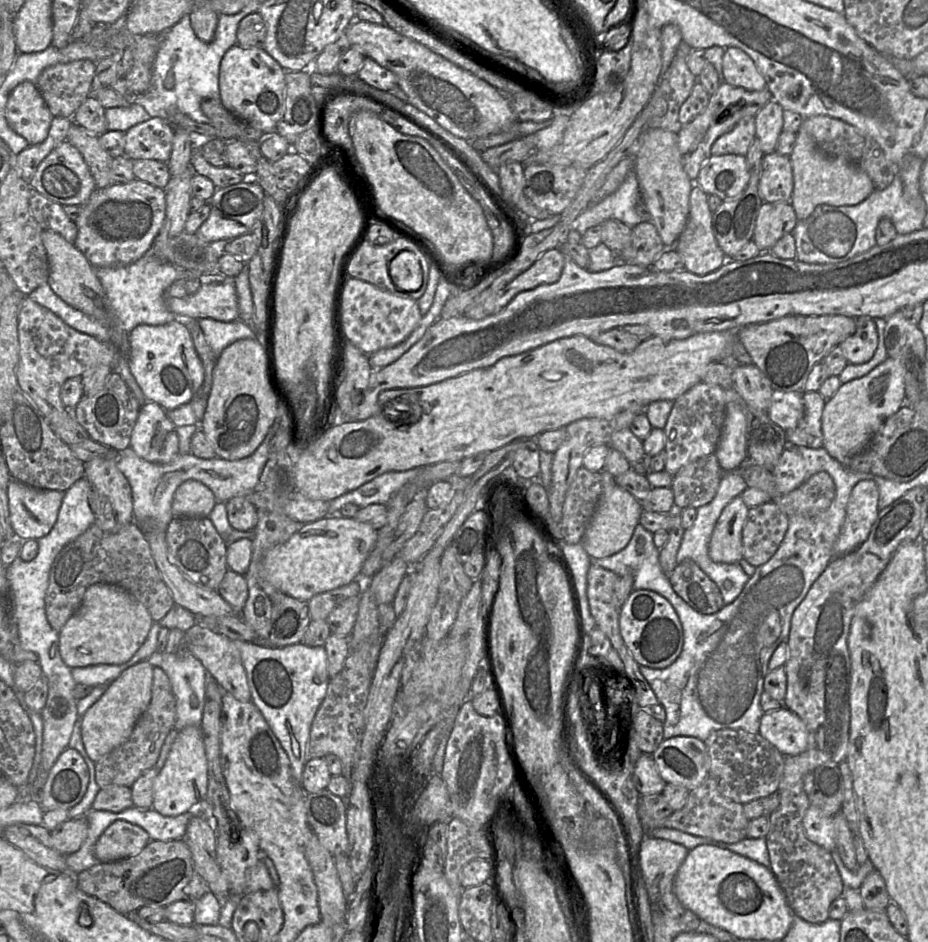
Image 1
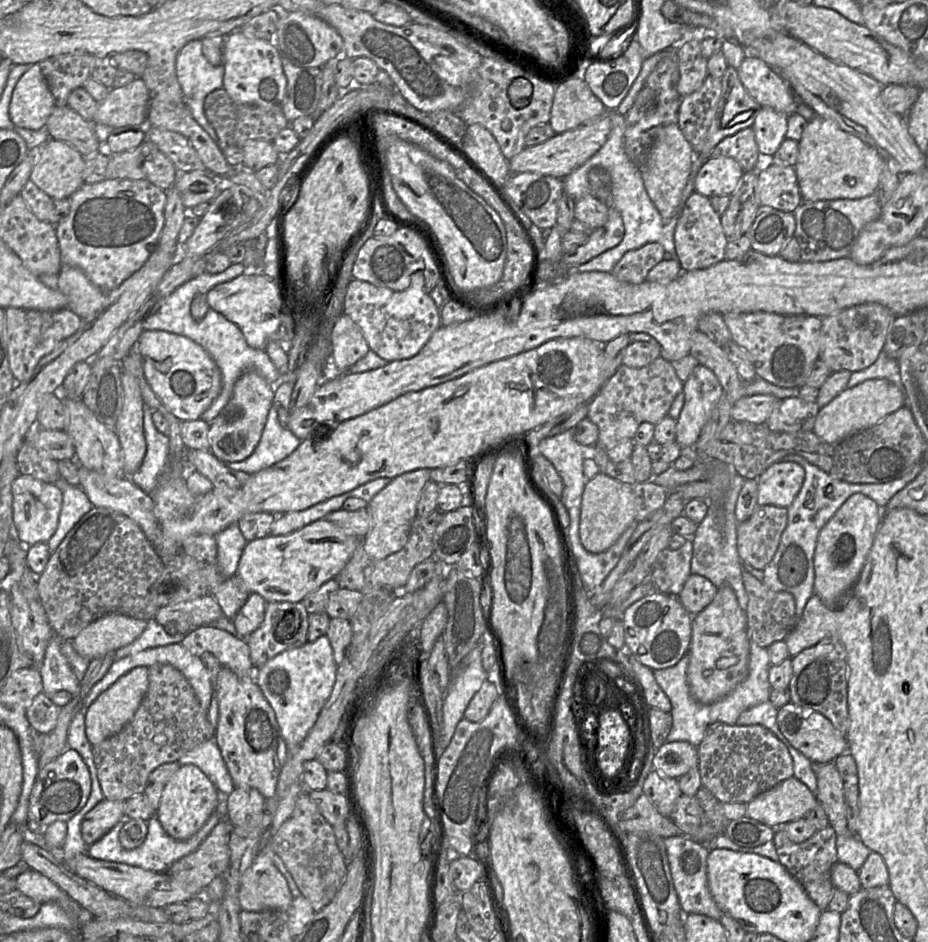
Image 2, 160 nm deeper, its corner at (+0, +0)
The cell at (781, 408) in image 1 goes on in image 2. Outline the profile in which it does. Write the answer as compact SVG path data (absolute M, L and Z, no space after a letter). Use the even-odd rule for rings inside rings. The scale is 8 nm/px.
M771 395L744 396L731 407L731 421L765 423L780 400Z

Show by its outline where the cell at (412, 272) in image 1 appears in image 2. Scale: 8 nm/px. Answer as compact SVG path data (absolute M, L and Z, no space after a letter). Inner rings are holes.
M419 270L411 275L411 284L404 291L393 291L365 281L352 279L347 287L343 313L360 327L369 349L388 362L415 356L441 326L440 309L436 306L430 294L425 293L424 274L423 271Z

